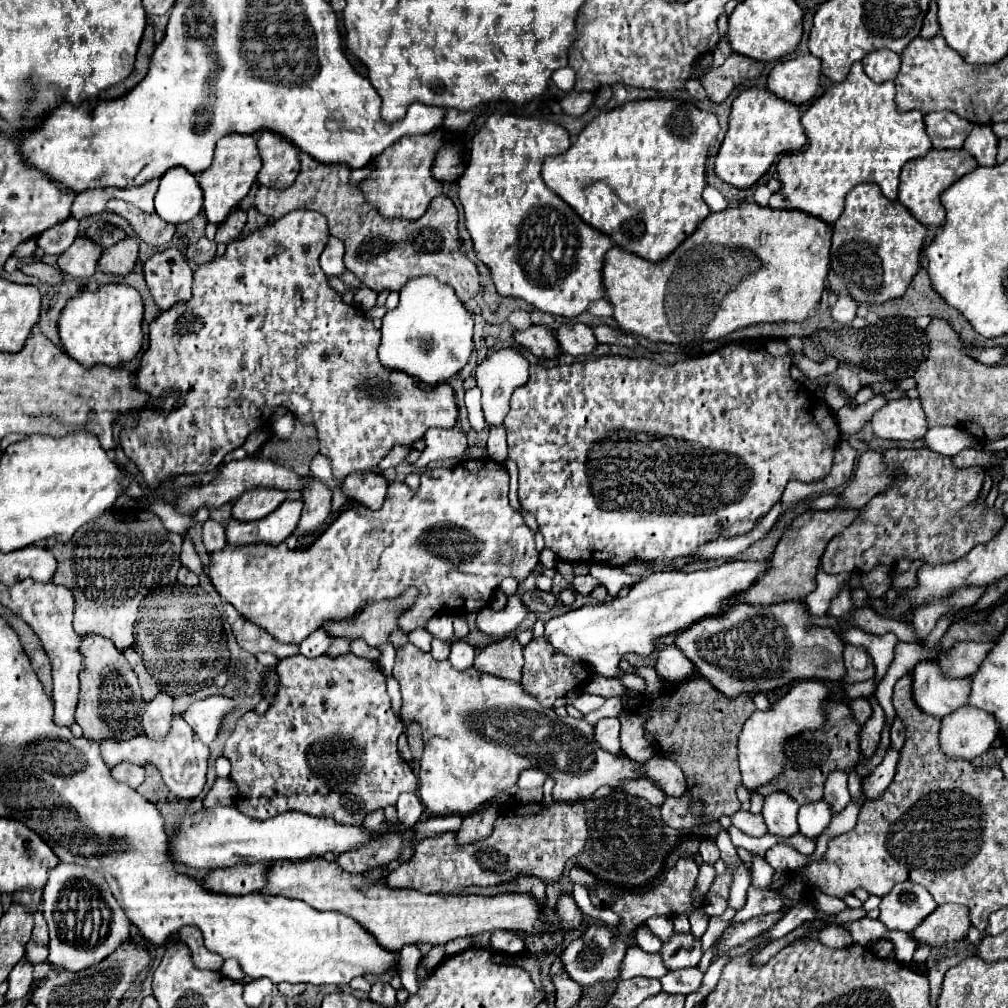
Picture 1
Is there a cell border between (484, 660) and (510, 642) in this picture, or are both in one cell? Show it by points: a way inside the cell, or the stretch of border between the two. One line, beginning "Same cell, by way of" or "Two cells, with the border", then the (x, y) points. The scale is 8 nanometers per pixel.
Same cell, by way of (498, 652)

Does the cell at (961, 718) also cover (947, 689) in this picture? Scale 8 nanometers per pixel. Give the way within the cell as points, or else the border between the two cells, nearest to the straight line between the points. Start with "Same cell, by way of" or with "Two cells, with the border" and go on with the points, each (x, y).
Two cells, with the border (941, 719), (943, 718), (943, 716), (947, 716), (947, 714), (950, 714), (951, 712), (957, 710), (957, 708), (962, 708), (966, 705)

